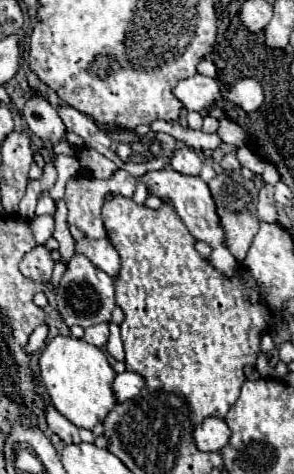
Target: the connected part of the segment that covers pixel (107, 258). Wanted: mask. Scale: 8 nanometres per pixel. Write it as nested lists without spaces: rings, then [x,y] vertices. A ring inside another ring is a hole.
[[[80,239],[76,241],[76,253],[82,253],[90,259],[90,263],[94,263],[94,267],[102,269],[104,273],[108,273],[110,277],[114,277],[120,271],[120,257],[118,251],[114,249],[114,245],[108,239]]]

